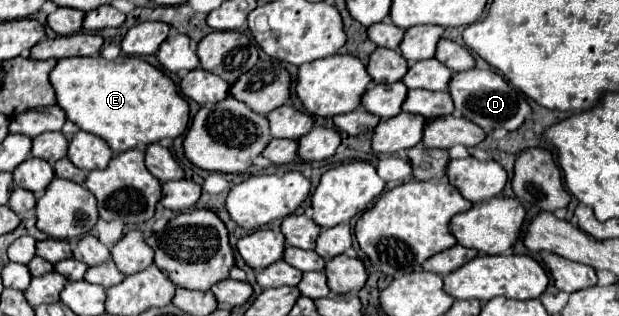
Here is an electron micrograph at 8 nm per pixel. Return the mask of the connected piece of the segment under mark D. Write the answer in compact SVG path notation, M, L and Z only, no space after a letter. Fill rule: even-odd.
M480 69L460 71L452 75L448 93L454 101L454 107L462 113L462 117L484 129L504 127L508 131L516 131L524 123L524 117L530 113L524 95L516 87L512 87L504 77L500 77L496 71L480 71Z

